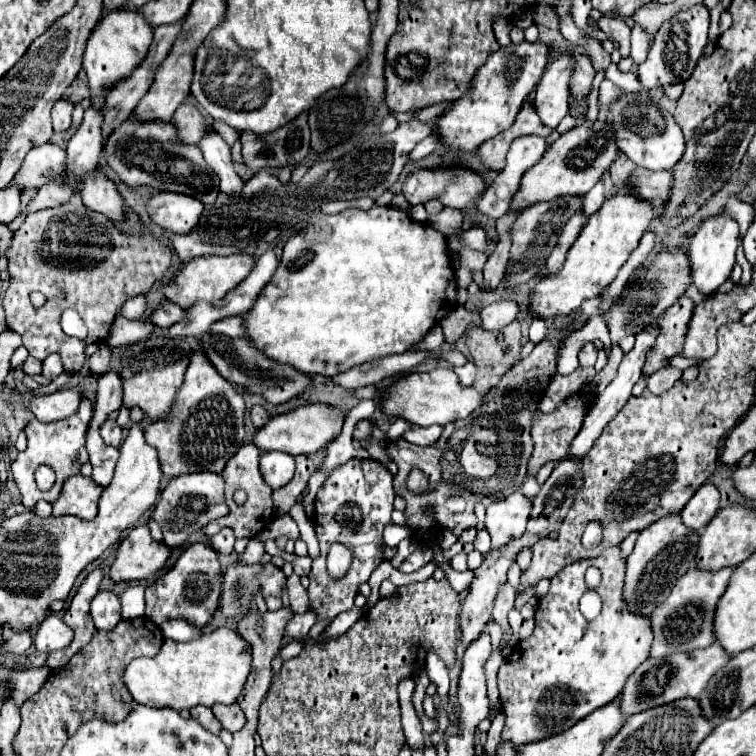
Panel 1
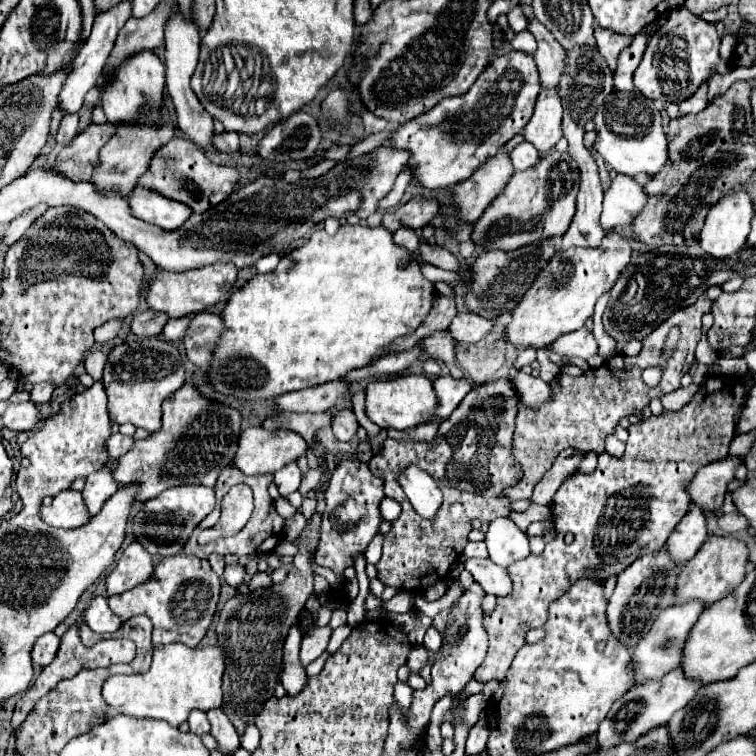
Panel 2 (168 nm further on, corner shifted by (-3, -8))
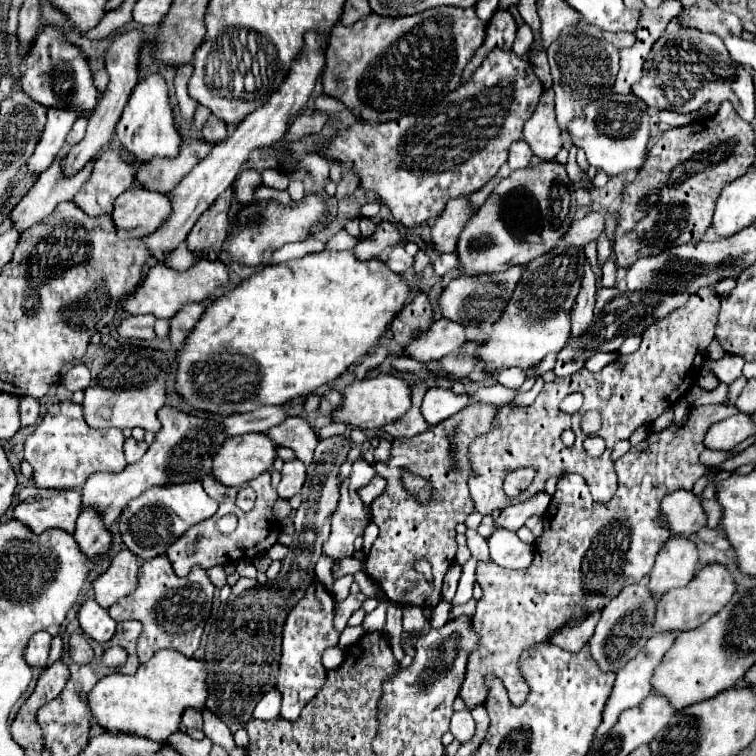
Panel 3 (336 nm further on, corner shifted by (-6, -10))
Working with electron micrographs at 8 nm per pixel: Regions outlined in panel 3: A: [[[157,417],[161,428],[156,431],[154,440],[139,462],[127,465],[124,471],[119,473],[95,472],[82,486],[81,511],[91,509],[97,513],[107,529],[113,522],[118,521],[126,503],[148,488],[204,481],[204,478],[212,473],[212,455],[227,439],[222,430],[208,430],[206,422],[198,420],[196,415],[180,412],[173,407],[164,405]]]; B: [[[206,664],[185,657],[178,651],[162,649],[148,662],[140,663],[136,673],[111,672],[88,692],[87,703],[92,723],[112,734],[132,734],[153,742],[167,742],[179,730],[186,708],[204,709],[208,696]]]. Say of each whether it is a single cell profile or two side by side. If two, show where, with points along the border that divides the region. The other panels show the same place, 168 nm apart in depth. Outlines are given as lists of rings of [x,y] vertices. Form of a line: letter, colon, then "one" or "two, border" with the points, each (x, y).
A: one
B: one

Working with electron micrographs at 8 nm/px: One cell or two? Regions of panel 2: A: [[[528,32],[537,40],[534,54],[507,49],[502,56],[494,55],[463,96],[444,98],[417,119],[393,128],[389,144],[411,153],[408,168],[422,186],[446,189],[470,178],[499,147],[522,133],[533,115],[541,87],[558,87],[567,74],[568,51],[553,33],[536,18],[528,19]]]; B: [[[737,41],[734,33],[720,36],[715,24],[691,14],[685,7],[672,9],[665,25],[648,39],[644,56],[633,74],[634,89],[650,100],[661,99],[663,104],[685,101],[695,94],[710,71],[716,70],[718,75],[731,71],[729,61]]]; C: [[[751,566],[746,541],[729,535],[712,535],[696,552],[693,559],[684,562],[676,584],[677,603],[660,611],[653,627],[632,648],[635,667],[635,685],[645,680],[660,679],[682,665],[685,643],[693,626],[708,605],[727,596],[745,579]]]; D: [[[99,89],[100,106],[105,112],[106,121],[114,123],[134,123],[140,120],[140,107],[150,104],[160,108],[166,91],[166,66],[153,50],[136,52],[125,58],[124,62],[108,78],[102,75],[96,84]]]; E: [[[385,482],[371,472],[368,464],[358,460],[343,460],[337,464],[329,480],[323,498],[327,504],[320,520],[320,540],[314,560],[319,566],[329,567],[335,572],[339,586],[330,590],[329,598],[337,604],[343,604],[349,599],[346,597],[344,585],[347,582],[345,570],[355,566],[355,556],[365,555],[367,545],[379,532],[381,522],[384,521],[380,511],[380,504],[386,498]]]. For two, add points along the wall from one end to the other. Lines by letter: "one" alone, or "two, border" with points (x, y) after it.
A: two, border (532, 55), (538, 69), (538, 80), (542, 86)
B: two, border (721, 36), (718, 43), (718, 54), (728, 62)
C: two, border (677, 602), (698, 598), (707, 605)
D: one
E: one

